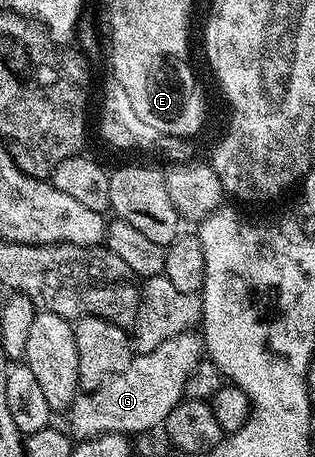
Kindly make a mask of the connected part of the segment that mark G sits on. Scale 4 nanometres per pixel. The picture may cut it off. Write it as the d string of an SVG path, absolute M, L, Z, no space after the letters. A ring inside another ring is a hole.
M195 330L170 337L170 341L162 341L158 349L145 355L133 354L130 365L105 381L98 391L77 394L66 415L67 430L77 440L96 439L99 435L135 437L139 431L152 431L155 427L157 430L165 417L185 398L186 381L204 354L203 338Z

